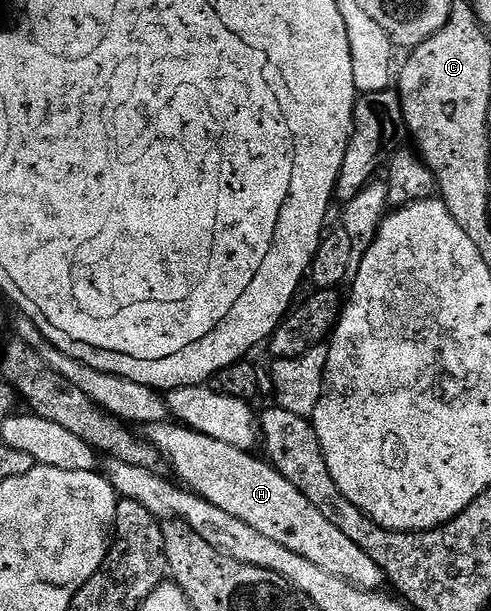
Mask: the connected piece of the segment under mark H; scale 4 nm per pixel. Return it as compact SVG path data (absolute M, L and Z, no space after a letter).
M157 423L147 427L146 433L147 441L172 465L181 478L179 481L193 494L214 504L214 508L238 516L238 520L250 524L250 528L262 532L262 536L282 544L282 548L290 548L290 552L298 552L298 556L310 560L310 564L318 564L318 568L346 580L351 586L376 592L383 587L380 585L385 585L382 568L378 568L354 540L349 540L335 524L330 524L330 520L326 520L286 476L279 474L271 462L194 432L183 424Z

